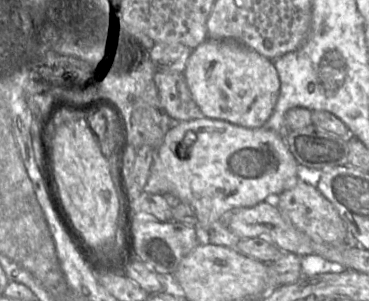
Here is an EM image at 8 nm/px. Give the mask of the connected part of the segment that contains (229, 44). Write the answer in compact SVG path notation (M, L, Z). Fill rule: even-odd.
M206 39L192 50L183 76L203 116L245 128L261 128L273 113L280 80L273 61L232 40Z

